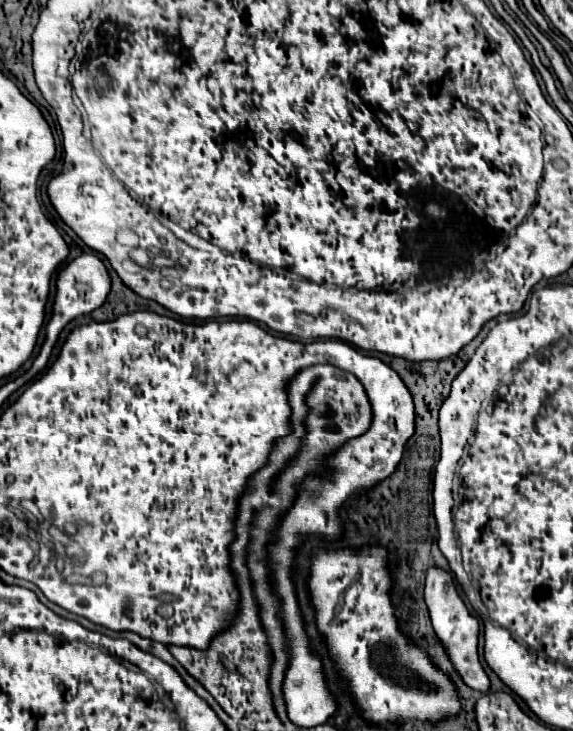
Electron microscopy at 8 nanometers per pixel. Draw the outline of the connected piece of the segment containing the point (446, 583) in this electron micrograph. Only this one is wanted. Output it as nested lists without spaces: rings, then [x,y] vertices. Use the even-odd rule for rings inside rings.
[[[431,566],[427,570],[425,602],[427,602],[427,608],[429,608],[431,624],[433,624],[433,628],[437,632],[437,636],[439,636],[439,640],[447,648],[447,652],[451,656],[451,662],[455,664],[455,670],[459,672],[463,682],[467,686],[471,686],[473,690],[489,692],[491,680],[489,680],[487,672],[483,670],[483,666],[479,662],[479,648],[477,648],[479,646],[479,622],[477,622],[477,618],[471,616],[471,612],[467,610],[465,602],[459,598],[451,572],[445,572],[439,566]]]

